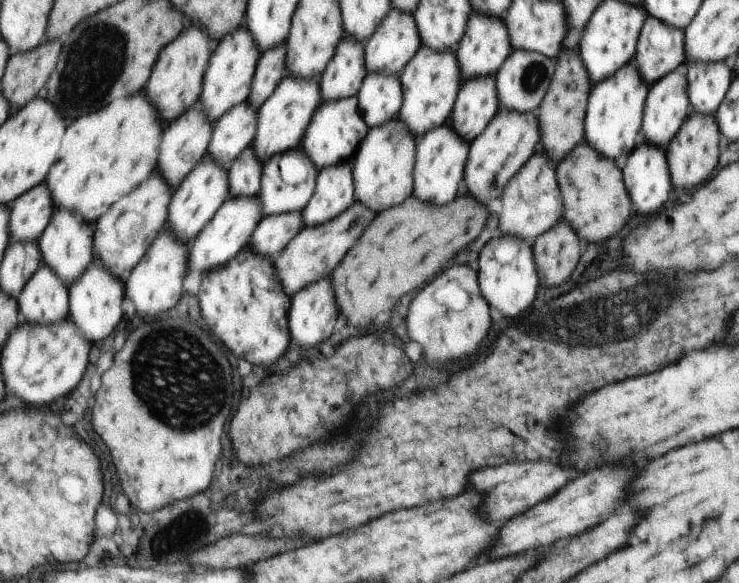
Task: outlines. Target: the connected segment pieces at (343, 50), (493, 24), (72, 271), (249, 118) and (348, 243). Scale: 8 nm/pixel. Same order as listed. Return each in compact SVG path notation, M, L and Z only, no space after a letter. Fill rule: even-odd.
M343 35L335 47L331 62L320 78L323 101L341 100L356 94L366 75L363 43Z
M472 12L466 23L466 32L458 42L455 55L458 58L459 70L462 71L462 79L477 78L477 76L492 76L507 55L510 53L509 34L500 18L485 16L481 12Z
M59 209L37 241L43 254L43 263L53 272L57 272L69 287L77 282L77 278L81 277L95 260L95 228L95 225L87 226L85 220L75 218L71 212Z
M249 100L233 106L215 123L208 155L219 164L229 167L234 160L255 142L259 126L259 108L253 108Z
M356 200L342 214L333 218L331 222L317 226L317 228L302 229L302 231L279 253L275 262L277 274L283 282L283 288L289 296L299 293L303 288L319 282L321 278L331 276L331 270L337 266L337 262L343 258L343 254L353 246L353 242L359 238L361 230L373 220L373 212L367 210L361 202Z

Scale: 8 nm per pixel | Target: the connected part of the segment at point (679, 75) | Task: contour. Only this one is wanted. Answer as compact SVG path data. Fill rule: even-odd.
M684 67L674 69L665 77L659 78L647 93L646 105L643 106L643 140L645 144L653 144L655 148L664 150L669 142L678 134L678 130L686 122L691 112L687 98L687 85Z

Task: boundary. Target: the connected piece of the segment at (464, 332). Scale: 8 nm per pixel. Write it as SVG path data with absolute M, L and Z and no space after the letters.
M454 264L443 270L431 286L423 286L423 290L419 290L411 300L405 328L409 340L421 346L423 358L433 368L473 356L489 330L489 310L478 282L475 282L475 272L465 264Z

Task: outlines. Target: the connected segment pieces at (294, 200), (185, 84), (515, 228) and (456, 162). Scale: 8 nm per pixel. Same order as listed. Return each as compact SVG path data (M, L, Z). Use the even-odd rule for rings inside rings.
M302 147L287 150L267 160L264 163L263 180L258 194L263 204L263 216L305 209L314 197L319 173L317 166Z
M193 26L183 34L183 38L179 38L179 42L173 42L166 46L167 50L162 50L159 66L155 66L155 74L147 86L147 96L167 125L199 102L213 47L211 34L205 28L201 30Z
M541 149L536 150L525 164L507 181L499 198L499 212L497 212L500 234L519 236L529 246L533 246L545 230L550 230L562 220L563 202L559 190L558 175L551 158Z
M449 121L418 138L414 166L415 194L413 196L423 204L429 202L433 206L451 202L457 196L457 192L462 190L461 182L469 156L469 148L469 143L455 135L455 130L451 128Z

